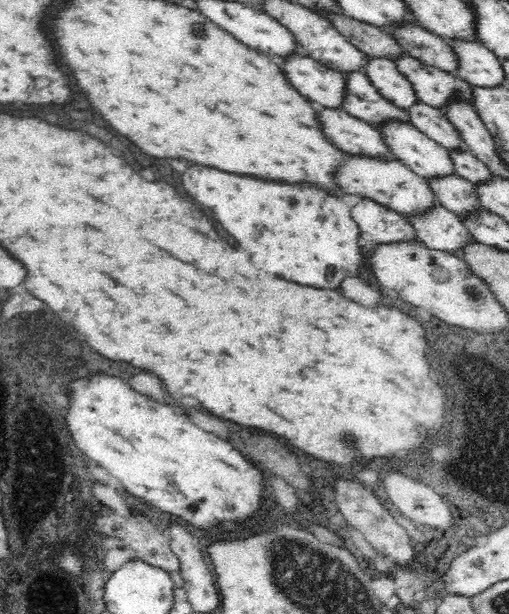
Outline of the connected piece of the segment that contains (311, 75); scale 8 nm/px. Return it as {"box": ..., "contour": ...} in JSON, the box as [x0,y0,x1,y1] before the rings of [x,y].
{"box":[268,51,344,107],"contour":[[[294,51],[284,56],[268,54],[280,68],[280,73],[288,80],[288,85],[296,88],[300,96],[311,104],[326,107],[340,107],[344,80],[338,70],[326,67],[322,62]]]}

